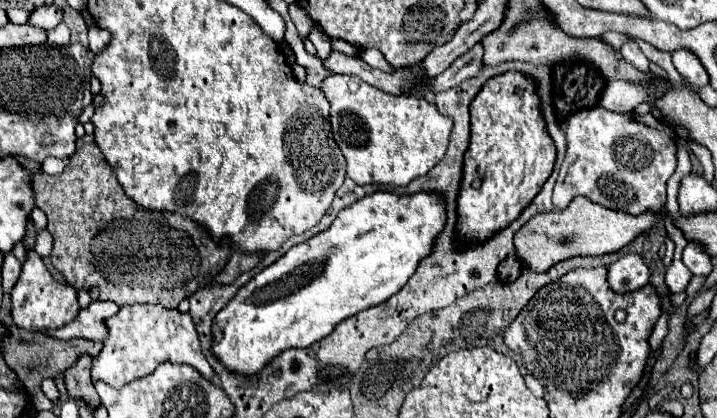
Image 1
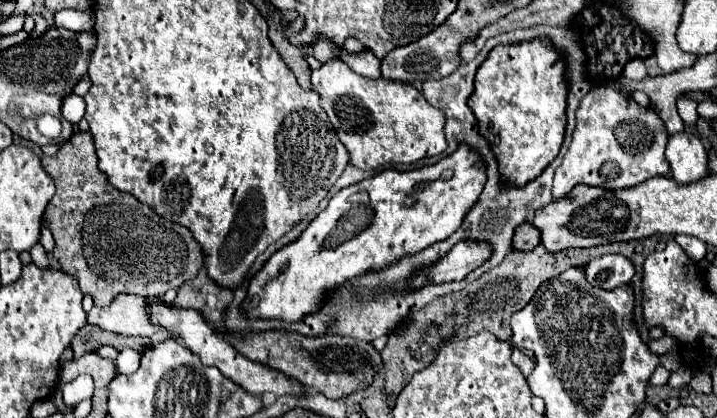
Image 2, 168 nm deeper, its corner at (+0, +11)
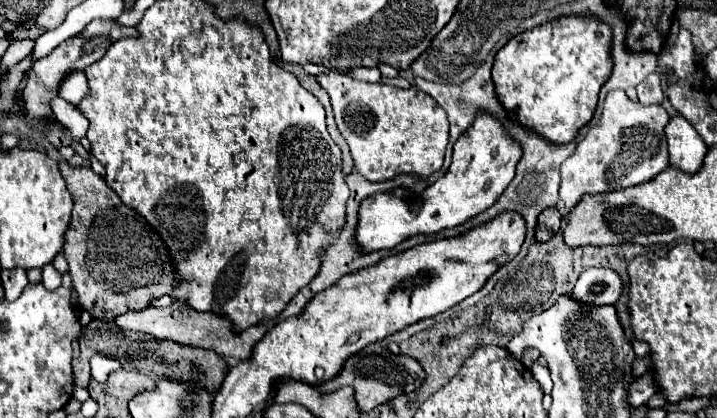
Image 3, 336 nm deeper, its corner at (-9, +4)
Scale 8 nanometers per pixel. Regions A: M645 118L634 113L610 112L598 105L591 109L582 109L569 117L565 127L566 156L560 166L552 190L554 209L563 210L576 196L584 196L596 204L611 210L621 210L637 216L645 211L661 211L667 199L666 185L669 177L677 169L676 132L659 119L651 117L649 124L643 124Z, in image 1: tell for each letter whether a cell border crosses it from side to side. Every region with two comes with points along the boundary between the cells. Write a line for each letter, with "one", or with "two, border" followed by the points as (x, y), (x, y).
A: one

